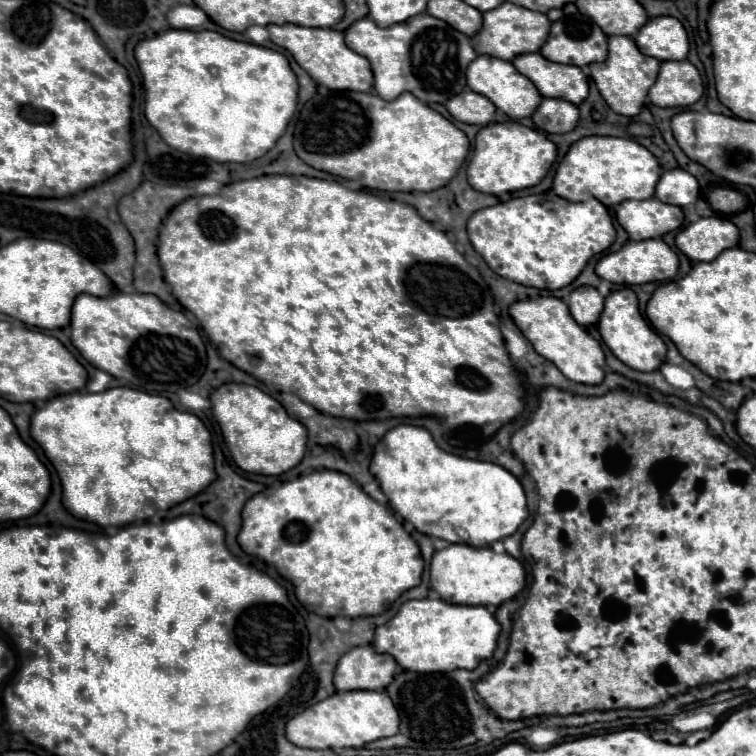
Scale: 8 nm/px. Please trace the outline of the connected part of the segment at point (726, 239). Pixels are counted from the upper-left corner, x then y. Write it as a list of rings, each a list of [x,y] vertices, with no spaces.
[[[720,216],[700,218],[678,232],[676,246],[694,262],[710,262],[722,250],[734,248],[740,242],[738,228]]]

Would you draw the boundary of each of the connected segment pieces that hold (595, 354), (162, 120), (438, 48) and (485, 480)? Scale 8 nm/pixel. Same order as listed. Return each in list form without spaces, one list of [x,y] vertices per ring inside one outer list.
[[[544,296],[538,300],[524,300],[510,306],[510,316],[522,334],[532,342],[534,350],[554,362],[560,372],[580,384],[600,384],[604,380],[606,358],[598,340],[594,340],[572,316],[568,306],[554,296]]]
[[[168,30],[164,34],[150,38],[150,40],[142,40],[136,46],[136,62],[138,62],[138,68],[140,68],[142,78],[144,78],[144,88],[146,88],[144,114],[146,114],[148,122],[158,130],[158,134],[162,136],[162,140],[168,146],[172,146],[172,148],[176,148],[184,154],[196,156],[196,158],[210,158],[214,162],[252,162],[260,156],[264,156],[268,150],[274,148],[278,138],[284,134],[284,130],[286,130],[288,122],[292,120],[296,106],[298,106],[298,78],[292,72],[290,62],[282,52],[276,52],[276,50],[270,50],[270,48],[264,48],[264,46],[256,46],[256,44],[248,44],[248,42],[236,42],[236,40],[230,40],[230,38],[226,38],[218,32],[210,32],[210,30],[202,30],[202,32]]]
[[[426,12],[388,28],[378,28],[370,18],[362,18],[344,36],[348,48],[372,64],[374,88],[384,100],[396,100],[400,94],[410,92],[426,104],[444,104],[466,88],[466,68],[478,56],[466,34]]]
[[[396,426],[392,428],[374,448],[374,456],[370,462],[370,472],[378,480],[382,492],[388,496],[390,506],[414,528],[426,536],[442,538],[446,542],[468,544],[474,548],[492,546],[498,540],[512,536],[518,526],[526,520],[526,494],[516,476],[512,476],[506,468],[492,462],[466,460],[454,454],[440,450],[432,438],[432,434],[418,426]]]

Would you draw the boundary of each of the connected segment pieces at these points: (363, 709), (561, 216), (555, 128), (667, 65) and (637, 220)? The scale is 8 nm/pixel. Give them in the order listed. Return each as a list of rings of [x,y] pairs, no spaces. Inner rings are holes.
[[[336,692],[334,696],[306,708],[286,724],[286,738],[300,748],[316,750],[338,750],[338,748],[360,748],[368,742],[394,736],[398,732],[398,710],[386,692]]]
[[[554,192],[515,197],[490,208],[474,212],[468,220],[468,236],[474,250],[486,260],[486,264],[506,280],[522,286],[534,286],[540,290],[560,290],[574,282],[584,270],[588,260],[608,250],[616,240],[616,230],[606,206],[594,198],[586,202],[568,202]]]
[[[544,98],[538,110],[534,112],[534,124],[548,134],[566,134],[578,124],[578,108],[566,100]]]
[[[688,60],[680,62],[662,62],[660,74],[654,86],[650,88],[650,102],[662,108],[690,106],[704,92],[702,78],[696,66]]]
[[[658,198],[624,200],[616,210],[616,218],[630,234],[630,240],[662,238],[666,232],[678,230],[684,224],[682,208],[664,204]]]

